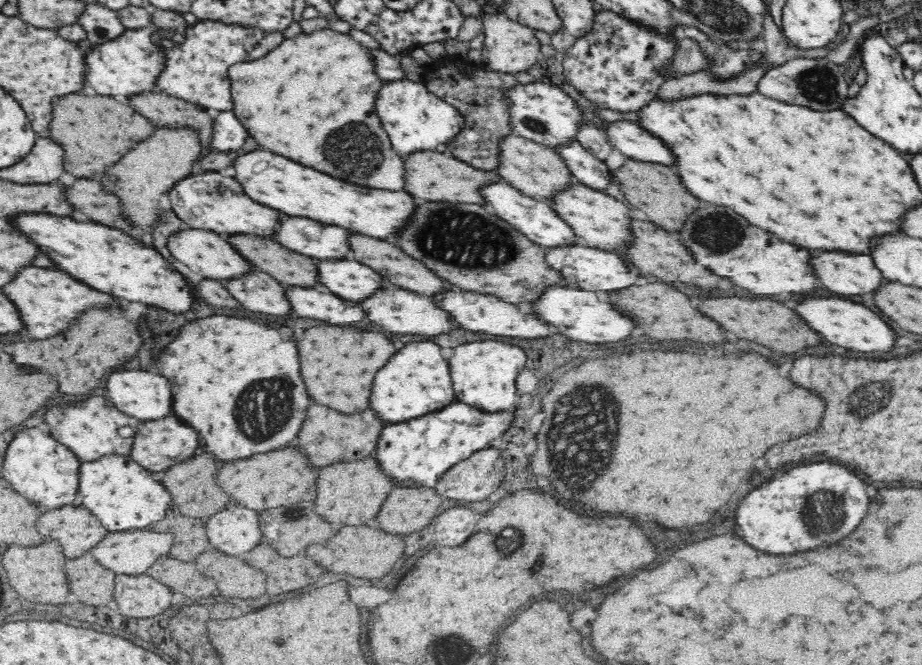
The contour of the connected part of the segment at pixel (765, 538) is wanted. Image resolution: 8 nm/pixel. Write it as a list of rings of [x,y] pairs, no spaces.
[[[818,462],[796,466],[778,480],[752,490],[736,510],[736,524],[742,530],[742,540],[754,550],[766,554],[794,554],[842,542],[868,516],[868,506],[870,498],[860,478],[836,464]]]

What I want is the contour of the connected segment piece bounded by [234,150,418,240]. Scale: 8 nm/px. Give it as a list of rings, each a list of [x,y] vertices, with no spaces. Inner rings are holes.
[[[256,150],[250,154],[238,156],[234,162],[236,177],[242,180],[246,192],[280,212],[290,216],[312,218],[324,224],[334,224],[342,228],[356,230],[360,234],[388,240],[398,238],[402,230],[406,230],[414,214],[418,210],[418,202],[406,190],[386,190],[386,188],[368,188],[354,184],[354,181],[342,180],[342,177],[330,176],[326,172],[318,172],[316,168],[302,166],[294,160],[286,160],[284,156],[272,154],[268,150]]]

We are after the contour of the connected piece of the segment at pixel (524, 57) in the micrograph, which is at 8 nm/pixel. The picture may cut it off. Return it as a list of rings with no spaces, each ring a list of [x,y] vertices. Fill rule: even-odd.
[[[502,13],[482,15],[484,42],[481,48],[481,60],[489,71],[504,74],[527,71],[534,67],[539,59],[541,44],[534,36],[534,30],[518,21],[512,20]]]

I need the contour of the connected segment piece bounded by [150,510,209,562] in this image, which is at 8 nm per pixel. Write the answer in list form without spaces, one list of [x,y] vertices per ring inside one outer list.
[[[176,510],[168,514],[170,518],[164,518],[150,526],[152,532],[170,532],[174,536],[174,542],[170,553],[180,561],[192,562],[202,552],[205,552],[209,544],[205,525],[201,519],[180,516]]]

